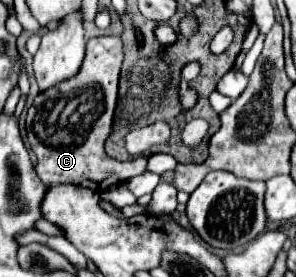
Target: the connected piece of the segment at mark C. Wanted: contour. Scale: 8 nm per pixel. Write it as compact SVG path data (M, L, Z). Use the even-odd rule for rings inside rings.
M94 37L86 45L86 59L82 69L78 71L76 77L44 91L38 93L32 107L28 109L26 117L26 131L28 131L28 141L32 151L38 157L36 163L36 173L46 185L62 185L62 183L72 183L72 185L82 185L82 183L122 183L128 181L134 175L140 175L146 171L148 157L138 157L132 161L116 161L106 155L104 143L108 135L112 133L112 117L116 111L116 101L118 101L118 79L120 79L120 65L122 65L124 53L122 53L122 39L120 37Z

